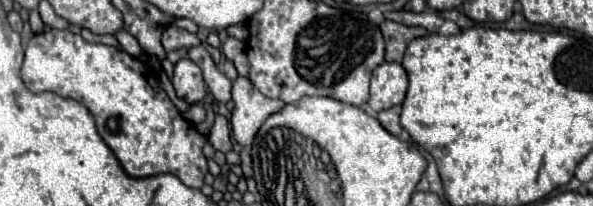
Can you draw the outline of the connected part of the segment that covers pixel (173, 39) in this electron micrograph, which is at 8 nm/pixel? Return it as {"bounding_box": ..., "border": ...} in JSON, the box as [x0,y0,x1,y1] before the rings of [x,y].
{"bounding_box":[161,25,201,53],"border":[[[169,25],[163,31],[163,37],[161,37],[161,45],[163,45],[165,53],[175,51],[175,49],[181,49],[181,47],[195,47],[199,43],[201,41],[197,39],[197,35],[193,35],[189,31],[183,31],[183,29],[177,29],[175,25]]]}

